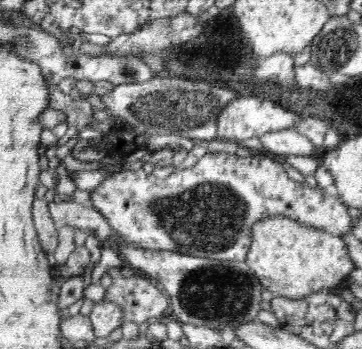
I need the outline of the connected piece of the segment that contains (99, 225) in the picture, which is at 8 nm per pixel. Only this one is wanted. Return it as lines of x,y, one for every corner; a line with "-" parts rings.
62,200
47,205
57,227
71,226
75,230
90,230
98,241
106,240
111,236
112,228
107,219
90,203

